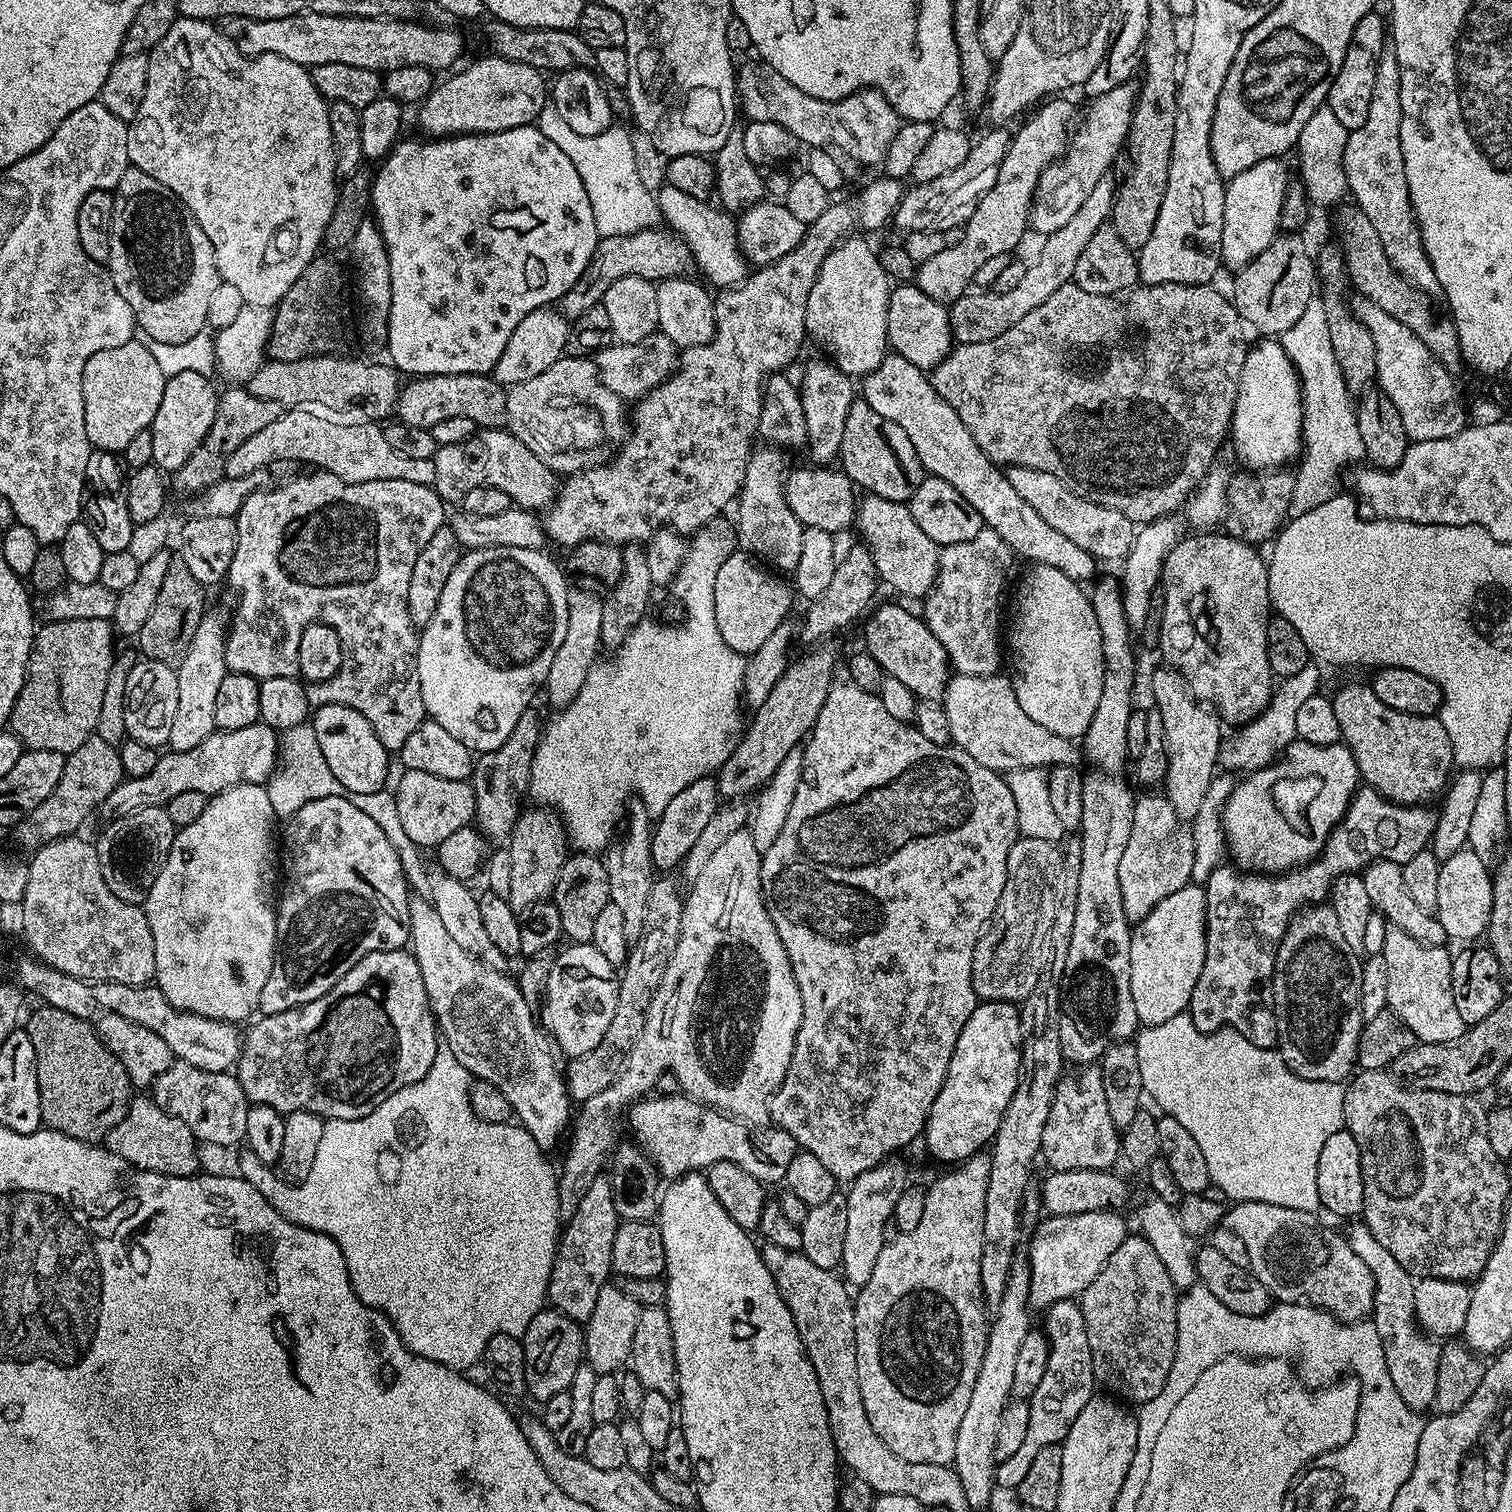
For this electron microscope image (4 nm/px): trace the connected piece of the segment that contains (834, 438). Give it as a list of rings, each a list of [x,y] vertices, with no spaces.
[[[828,358],[810,361],[804,368],[804,377],[799,377],[798,387],[802,398],[802,410],[806,410],[808,431],[806,452],[809,452],[816,462],[832,462],[837,459],[842,430],[846,427],[846,414],[850,414],[850,406],[854,399],[852,384],[853,377],[847,376]]]

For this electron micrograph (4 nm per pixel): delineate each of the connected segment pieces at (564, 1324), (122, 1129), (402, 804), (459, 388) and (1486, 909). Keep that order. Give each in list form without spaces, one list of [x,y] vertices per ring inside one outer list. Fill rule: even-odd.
[[[548,1306],[534,1314],[530,1326],[526,1326],[522,1343],[526,1366],[525,1393],[529,1397],[532,1395],[537,1402],[543,1402],[554,1398],[554,1394],[567,1392],[584,1360],[584,1328],[566,1314]]]
[[[140,1094],[128,1106],[128,1112],[110,1130],[106,1137],[106,1147],[109,1152],[118,1154],[130,1166],[141,1168],[163,1176],[195,1176],[200,1164],[200,1156],[196,1153],[198,1141],[196,1135],[182,1122],[182,1118],[174,1118],[162,1106],[158,1106],[147,1095]]]
[[[422,770],[401,771],[400,781],[394,787],[396,805],[398,806],[398,819],[406,829],[410,842],[414,842],[421,850],[435,849],[454,830],[462,830],[469,827],[475,818],[475,796],[471,783],[468,780],[451,780],[450,778],[438,778],[438,774],[425,774]]]
[[[488,374],[417,376],[401,387],[395,415],[399,423],[429,430],[445,418],[474,418],[481,429],[499,428],[506,421],[506,388]]]
[[[1465,848],[1441,861],[1438,876],[1438,904],[1435,916],[1438,918],[1447,939],[1459,943],[1474,942],[1487,931],[1490,910],[1493,906],[1493,886],[1490,868],[1485,859],[1473,850]]]

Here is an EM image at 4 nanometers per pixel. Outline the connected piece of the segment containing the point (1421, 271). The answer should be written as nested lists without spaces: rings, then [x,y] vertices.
[[[1385,50],[1374,74],[1374,98],[1370,98],[1370,111],[1366,122],[1351,129],[1345,144],[1345,178],[1347,191],[1357,208],[1370,218],[1386,258],[1398,270],[1398,274],[1409,280],[1415,288],[1425,294],[1440,292],[1440,280],[1434,274],[1430,258],[1420,237],[1420,225],[1416,222],[1416,210],[1408,193],[1406,170],[1400,149],[1400,67],[1396,53]]]

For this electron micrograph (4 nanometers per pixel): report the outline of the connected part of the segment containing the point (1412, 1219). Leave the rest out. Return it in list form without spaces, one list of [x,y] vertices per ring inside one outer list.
[[[1360,1070],[1347,1081],[1344,1089],[1344,1128],[1354,1134],[1354,1142],[1358,1142],[1358,1154],[1362,1162],[1362,1190],[1364,1191],[1364,1211],[1362,1222],[1402,1262],[1402,1266],[1411,1272],[1413,1277],[1433,1276],[1443,1280],[1458,1280],[1461,1282],[1475,1281],[1482,1274],[1490,1254],[1494,1250],[1497,1238],[1500,1237],[1500,1228],[1504,1225],[1504,1203],[1510,1199],[1508,1192],[1508,1172],[1505,1161],[1494,1154],[1490,1147],[1490,1138],[1486,1138],[1486,1118],[1488,1108],[1475,1095],[1440,1093],[1438,1090],[1409,1086],[1401,1082],[1391,1071]]]

